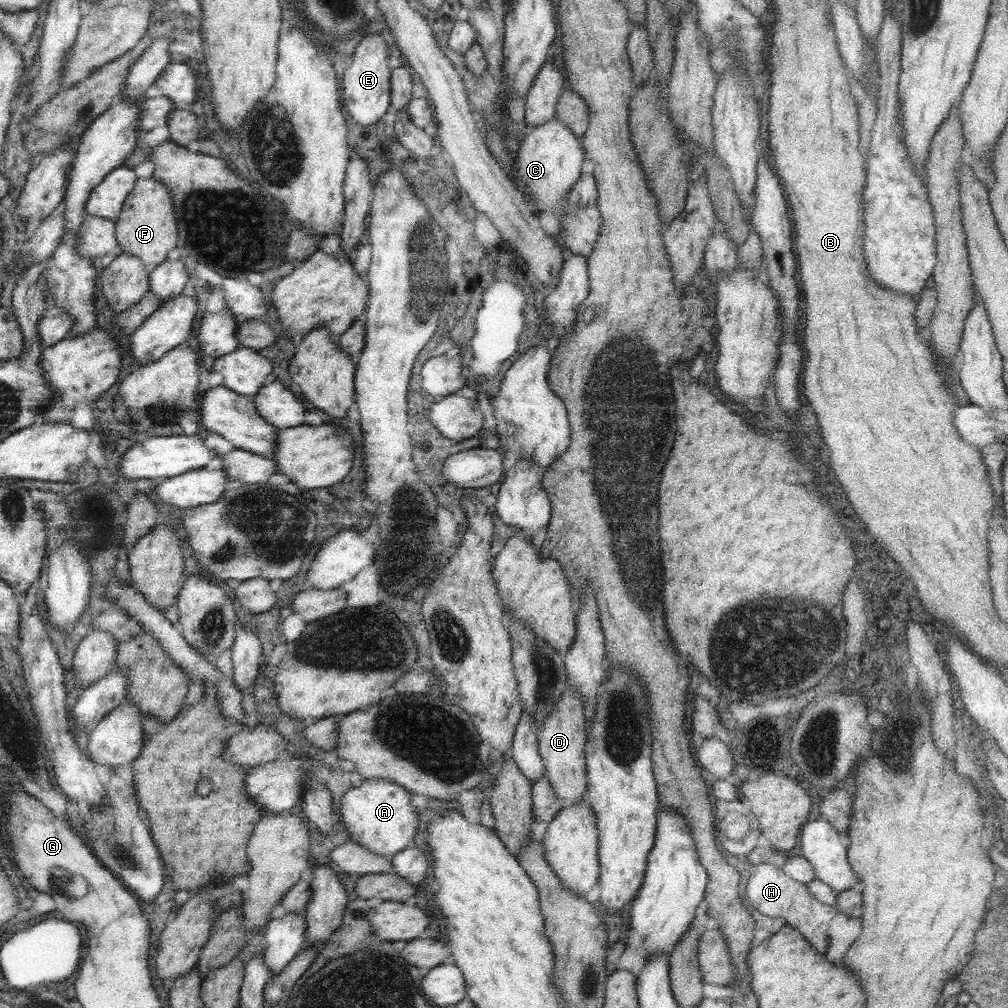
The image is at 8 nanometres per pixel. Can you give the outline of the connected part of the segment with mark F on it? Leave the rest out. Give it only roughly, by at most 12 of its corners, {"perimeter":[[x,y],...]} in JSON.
{"perimeter":[[136,178],[114,220],[149,275],[177,242],[169,191]]}

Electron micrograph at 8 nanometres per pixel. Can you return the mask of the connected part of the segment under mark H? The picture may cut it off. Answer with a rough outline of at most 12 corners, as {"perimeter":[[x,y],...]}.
{"perimeter":[[762,862],[741,896],[781,918],[817,954],[836,909],[817,902],[779,866]]}

